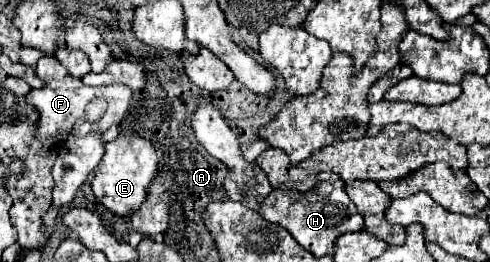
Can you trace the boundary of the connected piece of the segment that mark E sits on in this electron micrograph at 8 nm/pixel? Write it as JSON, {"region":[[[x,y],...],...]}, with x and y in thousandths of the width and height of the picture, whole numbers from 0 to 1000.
{"region":[[[243,515],[235,538],[214,553],[214,592],[206,630],[186,683],[190,737],[202,775],[210,775],[231,821],[259,828],[288,790],[300,752],[300,721],[320,660],[320,584],[316,561],[280,515]]]}

